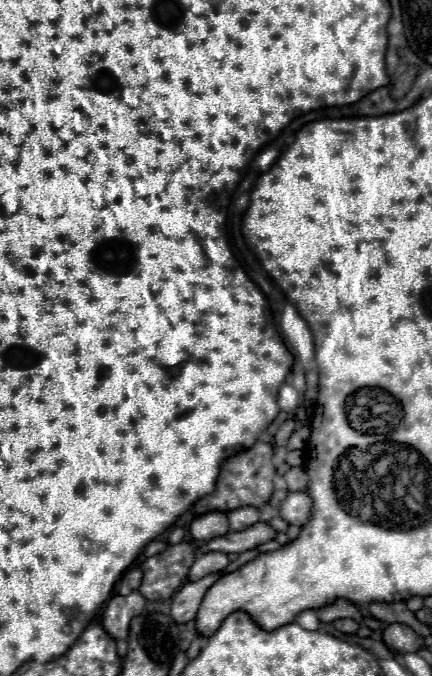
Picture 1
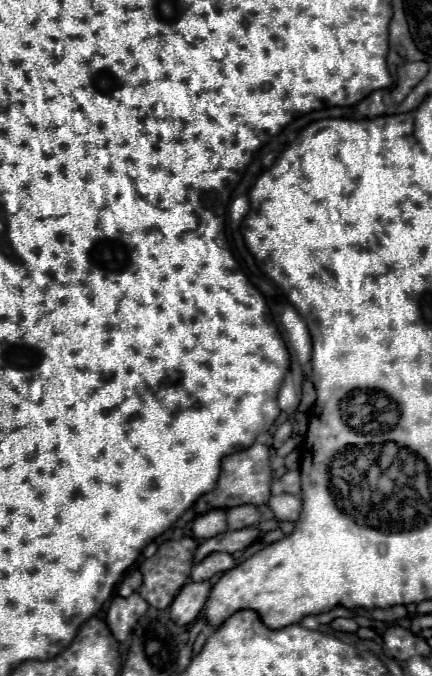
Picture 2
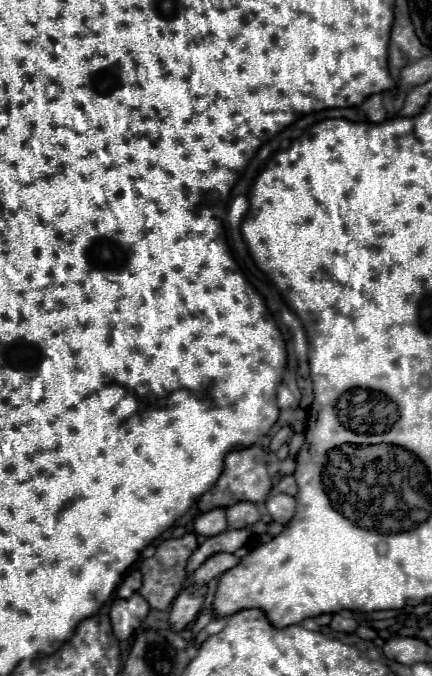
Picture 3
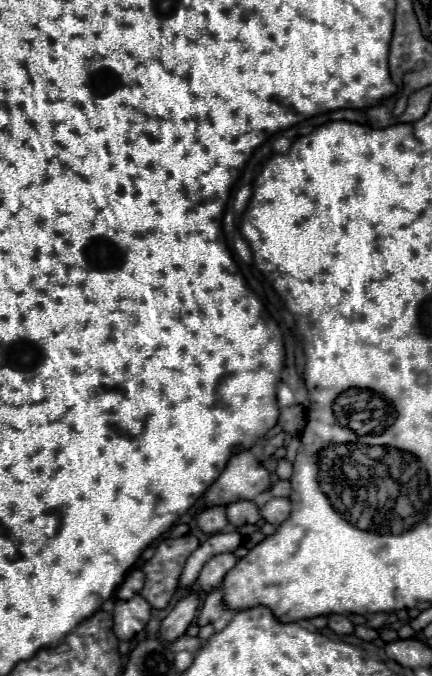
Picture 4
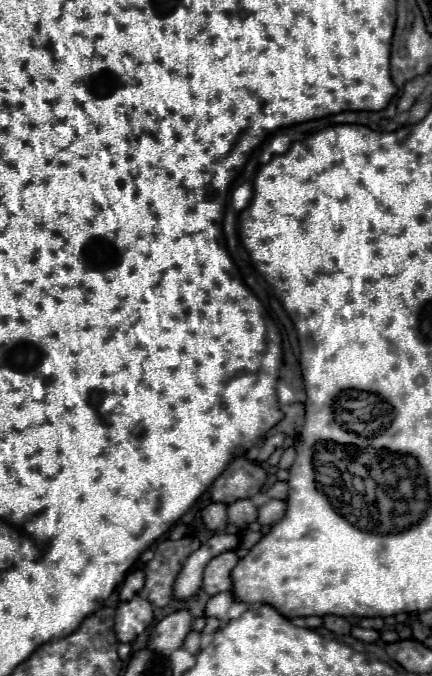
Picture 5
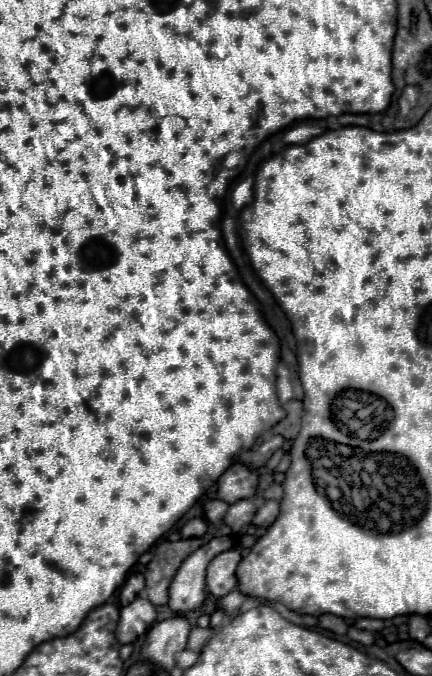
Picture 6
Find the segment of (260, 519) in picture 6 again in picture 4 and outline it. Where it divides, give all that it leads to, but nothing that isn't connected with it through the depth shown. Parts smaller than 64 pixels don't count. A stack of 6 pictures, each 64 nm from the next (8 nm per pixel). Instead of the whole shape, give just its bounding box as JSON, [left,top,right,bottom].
[262,498,292,526]

